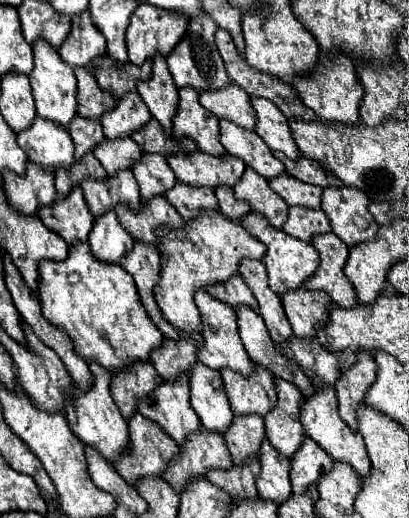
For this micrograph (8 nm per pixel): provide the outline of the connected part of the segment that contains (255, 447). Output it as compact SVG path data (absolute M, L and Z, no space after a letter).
M259 415L235 417L233 425L227 429L223 437L233 457L233 463L243 465L247 459L259 457L261 453L261 443L265 439L263 417Z

